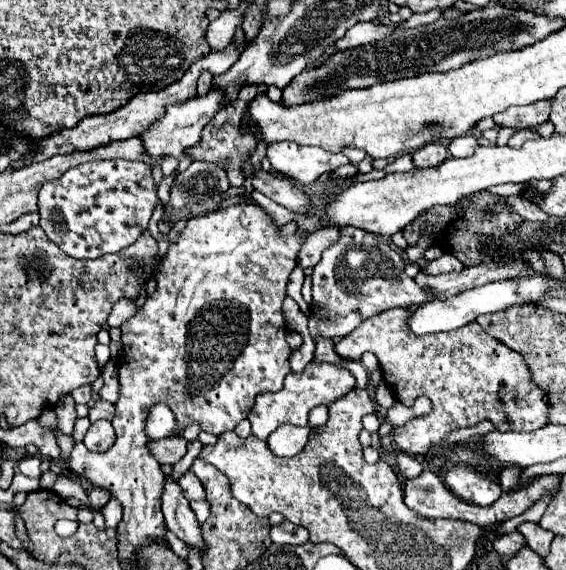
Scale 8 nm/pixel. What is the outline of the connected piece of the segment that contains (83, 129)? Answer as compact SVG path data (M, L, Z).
M246 39L240 47L236 47L234 41L230 41L230 45L224 49L224 51L210 51L210 55L206 55L204 59L196 61L182 79L178 79L176 83L168 85L166 89L162 91L156 91L156 93L138 93L134 95L124 107L120 107L118 111L114 113L108 113L108 115L94 115L94 117L86 117L82 119L74 129L62 129L60 133L54 133L50 137L44 137L40 141L40 151L36 155L36 161L42 161L42 159L48 159L52 155L58 155L58 153L72 153L72 151L90 151L90 149L96 149L96 147L104 147L112 141L120 141L120 139L130 139L130 137L138 137L140 131L144 133L144 129L148 129L156 119L162 119L164 117L164 111L168 105L176 105L176 103L184 103L186 99L192 99L196 97L196 83L198 83L198 77L204 73L204 71L210 71L214 77L216 75L222 75L224 71L228 71L236 59L242 55L244 47L248 45L250 41Z

